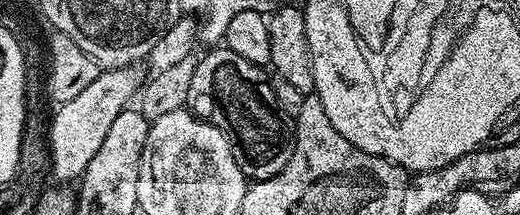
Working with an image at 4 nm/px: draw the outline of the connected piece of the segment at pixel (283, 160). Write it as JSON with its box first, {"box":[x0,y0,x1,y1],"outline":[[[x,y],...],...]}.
{"box":[187,47,295,181],"outline":[[[213,47],[209,54],[198,60],[195,76],[191,79],[191,91],[187,108],[195,117],[211,123],[223,131],[227,143],[231,147],[231,155],[235,155],[235,163],[239,163],[241,174],[246,179],[262,181],[271,179],[283,167],[287,167],[287,159],[291,159],[293,150],[293,134],[295,132],[294,118],[288,117],[277,105],[275,91],[270,78],[265,78],[266,70],[255,63],[247,63],[235,51],[224,47]]]}

